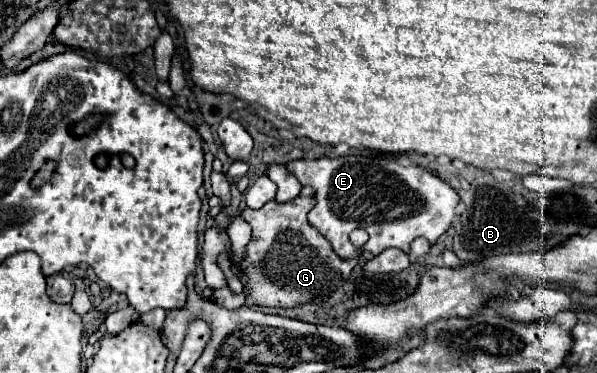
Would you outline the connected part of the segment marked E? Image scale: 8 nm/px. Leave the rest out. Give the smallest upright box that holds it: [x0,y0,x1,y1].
[288,155,460,257]

